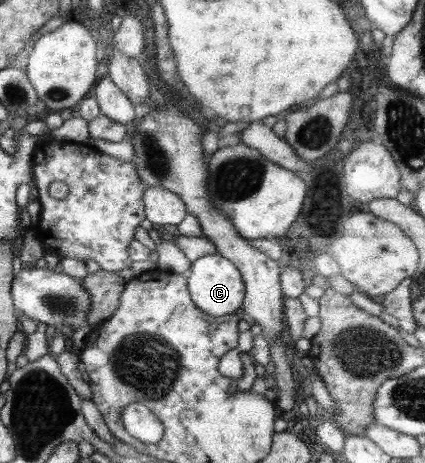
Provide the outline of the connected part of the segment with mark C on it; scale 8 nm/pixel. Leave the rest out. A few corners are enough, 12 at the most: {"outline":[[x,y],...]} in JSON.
{"outline":[[231,261],[190,263],[188,290],[209,316],[241,311],[244,282]]}

